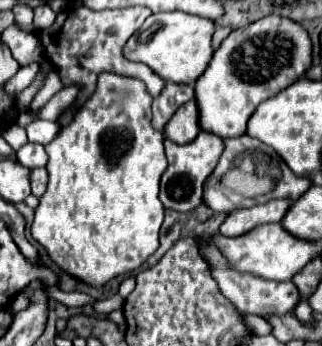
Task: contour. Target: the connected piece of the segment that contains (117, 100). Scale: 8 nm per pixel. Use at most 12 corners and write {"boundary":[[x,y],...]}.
{"boundary":[[101,72],[45,146],[31,234],[91,286],[159,246],[163,134]]}

